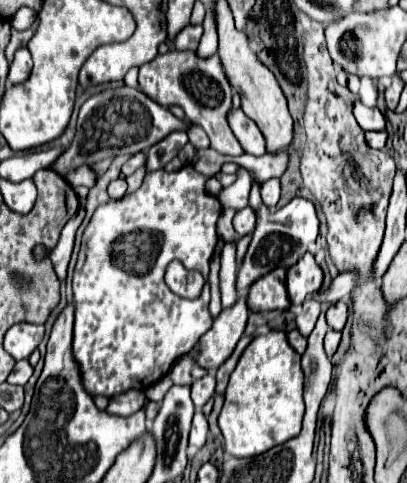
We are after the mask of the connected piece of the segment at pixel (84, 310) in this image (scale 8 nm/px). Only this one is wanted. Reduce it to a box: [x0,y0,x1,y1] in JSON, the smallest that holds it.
[73,163,223,397]

